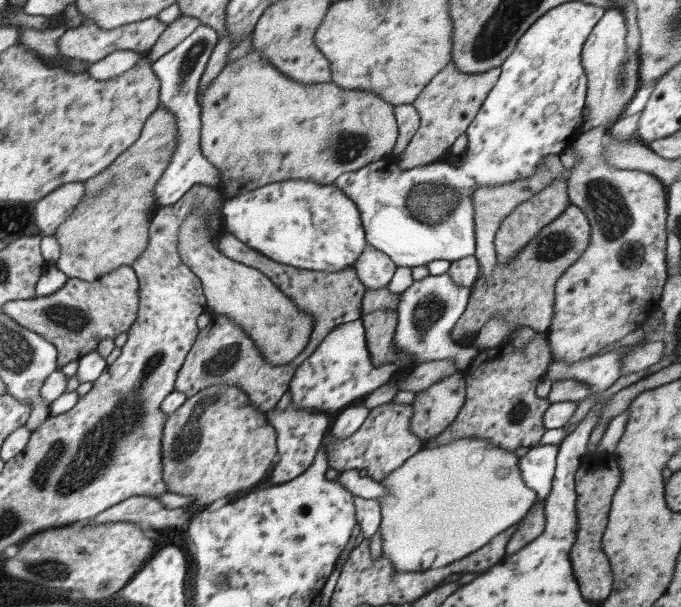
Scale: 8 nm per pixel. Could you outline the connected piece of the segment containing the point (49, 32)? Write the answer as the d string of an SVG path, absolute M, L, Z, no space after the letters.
M60 24L56 28L33 28L22 27L21 38L19 43L24 44L27 48L42 56L54 56L54 58L62 57L58 52L58 37L62 35L68 28L68 24Z

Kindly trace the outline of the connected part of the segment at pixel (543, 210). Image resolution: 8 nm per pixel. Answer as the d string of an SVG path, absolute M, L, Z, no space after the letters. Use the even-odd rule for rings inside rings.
M567 177L556 178L553 182L550 182L541 192L538 192L532 198L518 204L515 210L504 218L501 223L500 229L497 230L495 238L495 250L497 252L497 262L506 265L516 253L520 252L522 247L526 246L526 243L530 239L534 239L542 229L548 224L556 221L568 208L571 202L567 194Z

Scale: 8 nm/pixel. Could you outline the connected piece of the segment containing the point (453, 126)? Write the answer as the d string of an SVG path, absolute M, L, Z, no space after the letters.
M454 62L442 69L412 102L420 117L419 129L400 154L397 168L402 171L411 170L440 161L456 138L466 132L500 74L500 67L473 75L464 74L456 68Z

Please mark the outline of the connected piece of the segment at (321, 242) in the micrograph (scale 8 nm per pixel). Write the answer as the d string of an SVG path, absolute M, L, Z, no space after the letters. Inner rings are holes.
M306 180L276 182L224 201L221 209L227 232L260 254L294 268L316 272L340 272L353 266L368 245L358 206L336 186Z

